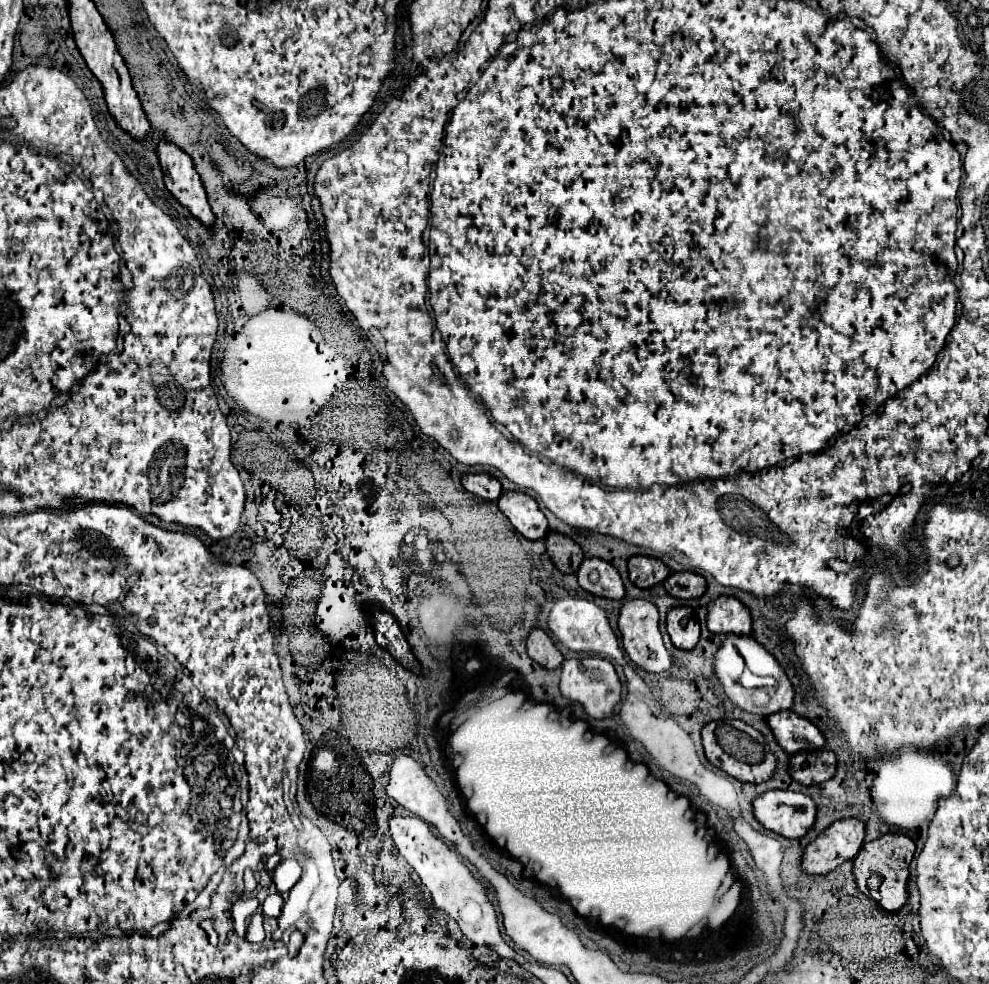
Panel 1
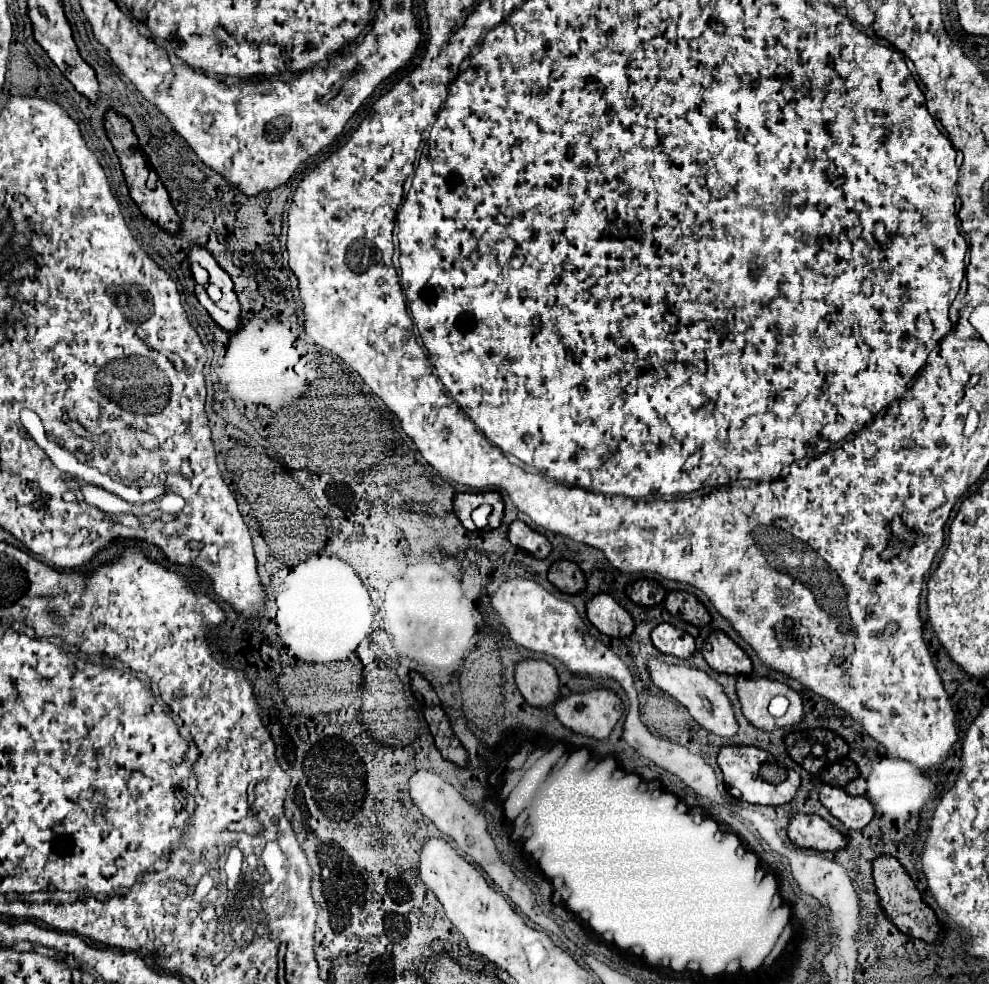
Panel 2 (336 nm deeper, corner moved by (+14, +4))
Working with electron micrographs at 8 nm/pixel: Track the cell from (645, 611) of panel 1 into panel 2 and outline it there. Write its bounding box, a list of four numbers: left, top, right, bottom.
[647,658,739,738]

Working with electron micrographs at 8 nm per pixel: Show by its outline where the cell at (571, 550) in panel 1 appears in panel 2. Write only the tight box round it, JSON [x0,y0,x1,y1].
[549,560,587,594]

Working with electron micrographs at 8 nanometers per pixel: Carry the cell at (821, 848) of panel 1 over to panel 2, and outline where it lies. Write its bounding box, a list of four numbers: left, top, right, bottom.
[821,786,873,830]

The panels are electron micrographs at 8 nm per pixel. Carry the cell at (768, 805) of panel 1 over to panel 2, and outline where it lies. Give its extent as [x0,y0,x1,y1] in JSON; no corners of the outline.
[789,814,849,850]

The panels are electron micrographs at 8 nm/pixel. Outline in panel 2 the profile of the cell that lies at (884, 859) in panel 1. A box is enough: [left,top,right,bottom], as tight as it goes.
[873,856,941,944]

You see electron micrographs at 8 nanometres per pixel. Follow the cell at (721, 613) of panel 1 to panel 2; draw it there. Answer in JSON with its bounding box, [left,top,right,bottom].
[701,632,751,676]

